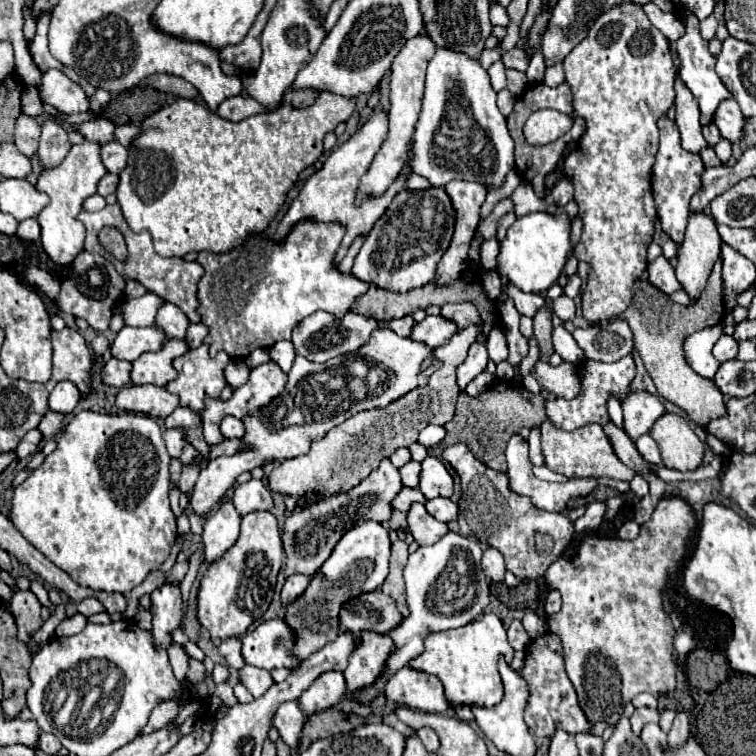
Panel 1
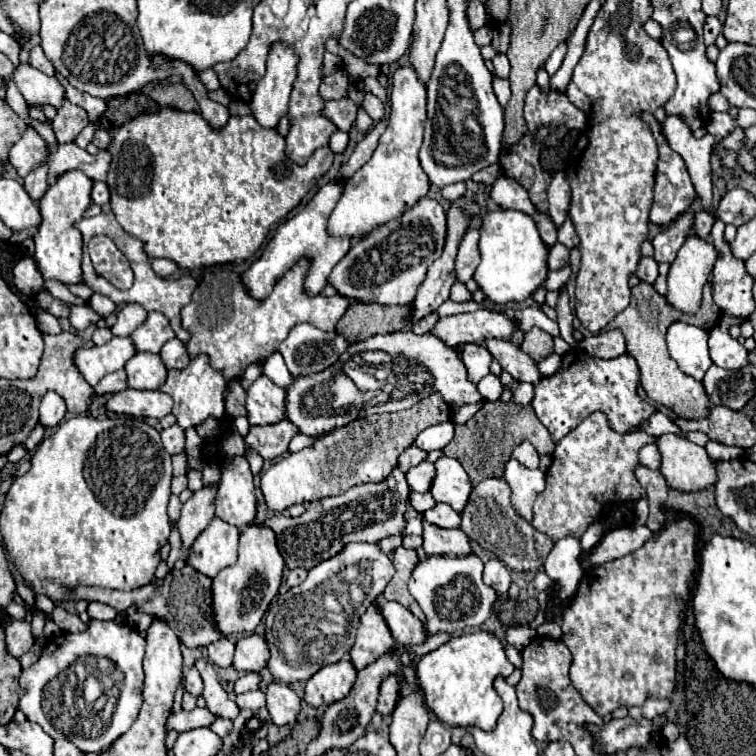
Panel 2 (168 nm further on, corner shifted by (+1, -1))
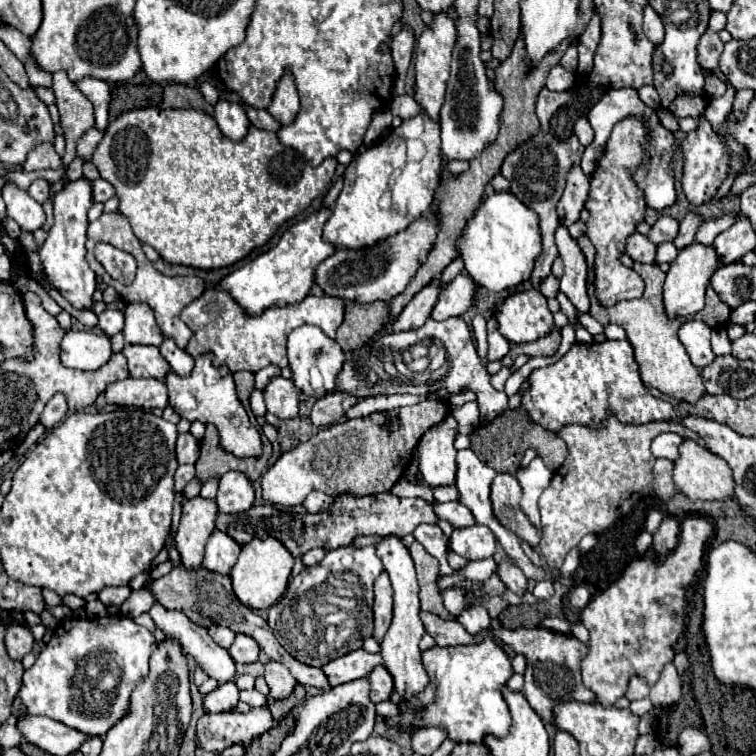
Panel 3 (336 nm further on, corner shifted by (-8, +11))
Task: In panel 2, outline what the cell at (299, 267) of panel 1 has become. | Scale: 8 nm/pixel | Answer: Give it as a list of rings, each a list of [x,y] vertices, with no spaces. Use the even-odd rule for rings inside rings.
[[[301,260],[293,266],[273,288],[267,300],[253,300],[241,284],[241,276],[215,266],[203,272],[203,280],[199,282],[191,304],[181,310],[183,328],[191,334],[187,342],[189,358],[207,354],[209,364],[215,370],[221,370],[225,380],[239,380],[247,366],[263,364],[271,354],[279,350],[279,344],[287,338],[289,330],[301,322],[309,322],[325,332],[333,332],[339,318],[345,314],[349,306],[349,298],[345,296],[309,296],[303,290],[303,278],[309,270],[309,262]]]

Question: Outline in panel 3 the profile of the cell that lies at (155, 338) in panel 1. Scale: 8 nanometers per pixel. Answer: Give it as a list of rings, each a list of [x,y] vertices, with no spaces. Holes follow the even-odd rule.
[[[70,330],[62,340],[62,364],[76,370],[98,370],[112,356],[112,338],[106,334]]]

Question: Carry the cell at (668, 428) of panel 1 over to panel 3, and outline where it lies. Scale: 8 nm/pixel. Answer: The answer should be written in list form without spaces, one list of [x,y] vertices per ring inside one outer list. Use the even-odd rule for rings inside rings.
[[[692,438],[682,440],[680,456],[674,462],[674,484],[682,494],[690,496],[690,500],[724,500],[734,494],[734,478],[726,460],[712,454],[706,446]]]

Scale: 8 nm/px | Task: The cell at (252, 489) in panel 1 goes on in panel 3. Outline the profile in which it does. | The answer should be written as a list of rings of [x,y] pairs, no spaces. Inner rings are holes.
[[[230,470],[220,478],[220,488],[216,494],[218,510],[224,514],[236,514],[250,510],[254,506],[254,486],[244,472]]]

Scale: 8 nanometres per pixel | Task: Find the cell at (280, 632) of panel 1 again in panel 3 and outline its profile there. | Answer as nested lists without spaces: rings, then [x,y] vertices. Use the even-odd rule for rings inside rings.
[[[238,634],[228,652],[230,652],[230,656],[232,656],[236,662],[250,664],[250,662],[256,662],[256,660],[258,660],[260,646],[258,646],[258,642],[256,642],[252,636]]]

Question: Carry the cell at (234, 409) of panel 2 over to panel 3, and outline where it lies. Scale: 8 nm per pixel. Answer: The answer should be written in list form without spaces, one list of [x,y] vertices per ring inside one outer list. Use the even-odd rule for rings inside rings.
[[[254,390],[250,396],[250,408],[256,416],[264,416],[266,408],[264,408],[264,398],[262,398],[262,390]]]

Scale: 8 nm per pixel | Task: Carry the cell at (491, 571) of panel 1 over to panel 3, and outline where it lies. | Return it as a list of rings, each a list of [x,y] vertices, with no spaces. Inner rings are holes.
[[[502,560],[496,568],[496,574],[500,576],[500,580],[516,594],[524,594],[526,586],[528,586],[528,578],[522,574],[522,570],[510,562],[510,560]]]

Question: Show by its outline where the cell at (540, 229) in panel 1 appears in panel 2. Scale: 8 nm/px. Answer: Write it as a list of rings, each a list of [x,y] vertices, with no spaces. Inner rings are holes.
[[[493,210],[481,216],[481,238],[479,252],[481,262],[473,272],[473,280],[479,290],[483,290],[485,298],[493,304],[505,306],[511,302],[523,302],[529,298],[549,274],[547,256],[549,250],[539,238],[537,226],[531,216],[519,210]]]

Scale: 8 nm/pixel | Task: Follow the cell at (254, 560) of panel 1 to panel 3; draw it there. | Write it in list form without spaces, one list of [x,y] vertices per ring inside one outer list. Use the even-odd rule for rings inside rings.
[[[268,536],[264,540],[252,538],[248,544],[242,546],[238,562],[230,570],[232,588],[234,588],[236,598],[250,610],[270,608],[286,592],[292,564],[294,564],[294,556],[286,550],[286,546],[280,540],[276,540],[272,536]]]

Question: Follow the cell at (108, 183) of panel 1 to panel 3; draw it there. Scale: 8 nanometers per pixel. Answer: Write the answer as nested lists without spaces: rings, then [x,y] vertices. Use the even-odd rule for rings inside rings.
[[[98,178],[98,180],[92,182],[92,194],[94,194],[96,202],[106,202],[108,198],[112,198],[116,194],[116,190],[114,190],[114,186],[108,180]]]

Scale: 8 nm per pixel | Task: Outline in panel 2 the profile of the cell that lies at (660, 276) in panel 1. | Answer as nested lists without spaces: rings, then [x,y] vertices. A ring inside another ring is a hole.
[[[641,258],[639,260],[639,264],[637,264],[637,278],[639,280],[643,280],[643,282],[649,282],[649,284],[653,284],[655,282],[655,278],[657,278],[657,262],[653,260],[653,258]]]

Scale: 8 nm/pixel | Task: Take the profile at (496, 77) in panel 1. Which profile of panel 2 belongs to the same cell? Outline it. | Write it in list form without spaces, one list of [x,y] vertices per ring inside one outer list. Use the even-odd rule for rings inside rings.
[[[498,54],[492,59],[493,65],[495,67],[495,74],[497,76],[501,76],[501,78],[507,80],[510,72],[510,64],[505,56],[505,54]]]

